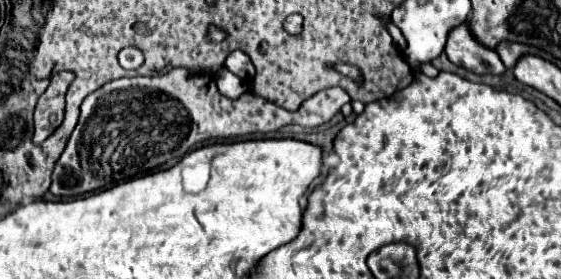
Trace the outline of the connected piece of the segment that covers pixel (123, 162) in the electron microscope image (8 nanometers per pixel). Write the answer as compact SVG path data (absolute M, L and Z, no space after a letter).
M175 67L157 77L121 77L93 91L83 99L79 121L71 139L59 157L51 193L57 197L75 197L155 173L183 159L195 143L207 139L227 139L249 133L271 133L283 125L299 123L317 127L327 123L351 97L339 87L329 87L311 97L299 111L289 113L283 107L247 91L239 99L227 99L219 93L213 75L195 75L185 67Z

